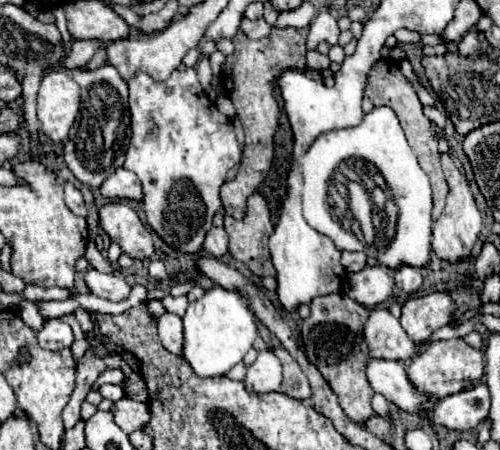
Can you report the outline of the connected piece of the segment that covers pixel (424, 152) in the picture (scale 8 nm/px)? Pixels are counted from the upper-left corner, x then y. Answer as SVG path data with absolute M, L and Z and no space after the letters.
M379 60L371 72L369 72L369 78L367 78L367 84L365 84L365 96L369 96L369 100L375 104L375 106L391 106L405 130L405 136L409 140L409 146L413 148L423 172L429 176L431 180L431 188L433 188L433 220L439 218L439 214L443 212L445 208L445 198L447 198L447 182L445 182L445 176L443 176L443 170L441 170L441 162L439 162L439 150L437 150L437 126L425 118L423 114L423 104L419 102L417 94L413 92L411 84L405 80L405 76L401 74L397 62L391 62L391 60Z

